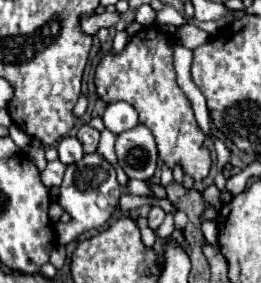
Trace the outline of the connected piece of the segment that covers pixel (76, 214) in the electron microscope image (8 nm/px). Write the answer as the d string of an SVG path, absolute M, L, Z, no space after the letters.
M97 152L85 154L79 162L67 166L67 176L61 182L59 204L65 208L65 212L71 214L71 222L55 226L59 244L65 246L65 244L73 242L81 232L103 226L109 220L111 212L117 208L119 196L121 196L121 184L117 182L115 168L101 154L97 154Z

